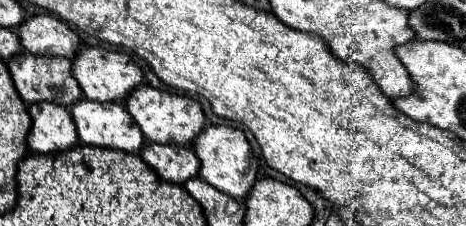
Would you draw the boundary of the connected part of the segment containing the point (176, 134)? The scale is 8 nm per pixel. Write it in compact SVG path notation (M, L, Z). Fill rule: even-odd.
M145 83L139 85L135 91L131 91L131 95L127 95L125 109L135 119L141 133L145 135L145 139L153 141L153 143L163 143L163 145L175 143L175 145L191 147L191 141L205 125L205 115L201 111L201 105L195 99L191 99L187 95L167 93L167 91L155 89Z

